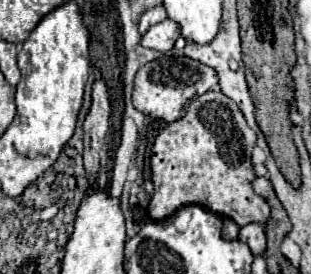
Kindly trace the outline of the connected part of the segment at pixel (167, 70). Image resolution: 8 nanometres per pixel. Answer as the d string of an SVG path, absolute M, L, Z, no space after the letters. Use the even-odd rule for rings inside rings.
M164 55L164 57L150 61L138 69L138 73L134 77L132 103L144 115L172 123L184 115L186 101L190 103L194 97L204 95L206 91L214 89L216 85L218 85L218 75L212 67L206 67L206 65L202 65L194 59L188 59L188 57Z

